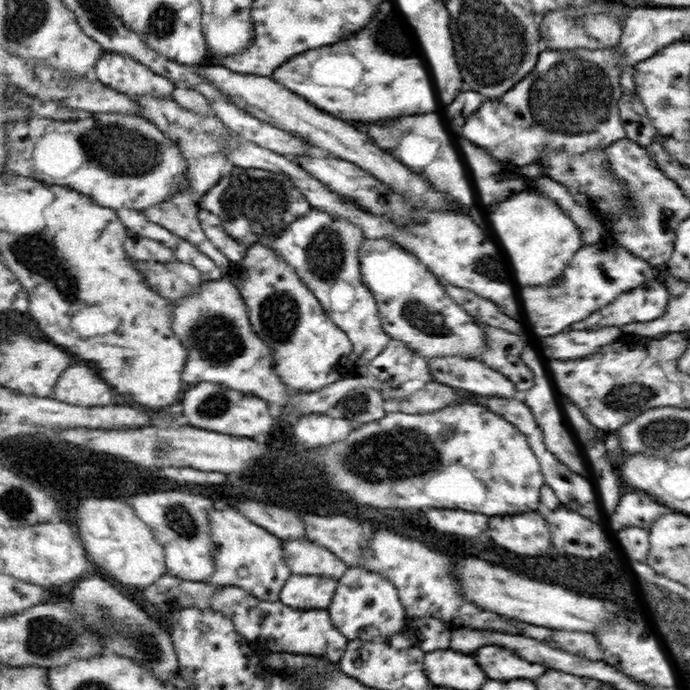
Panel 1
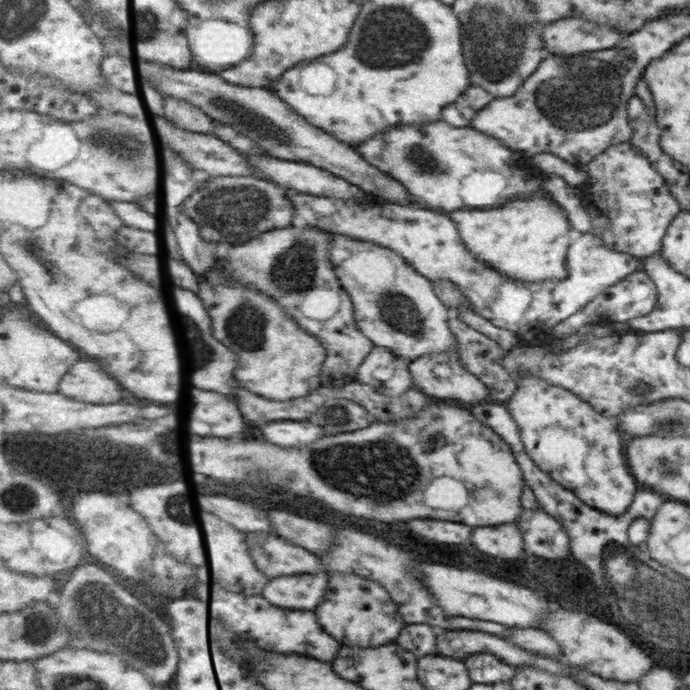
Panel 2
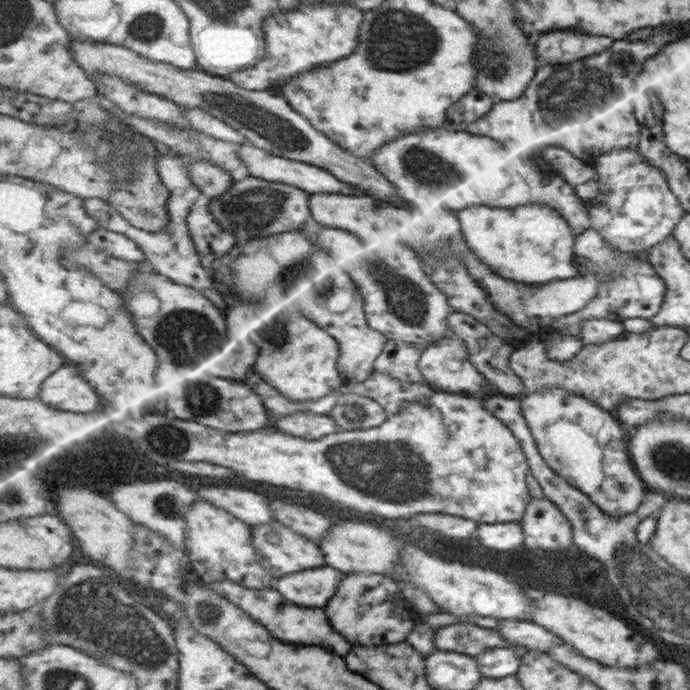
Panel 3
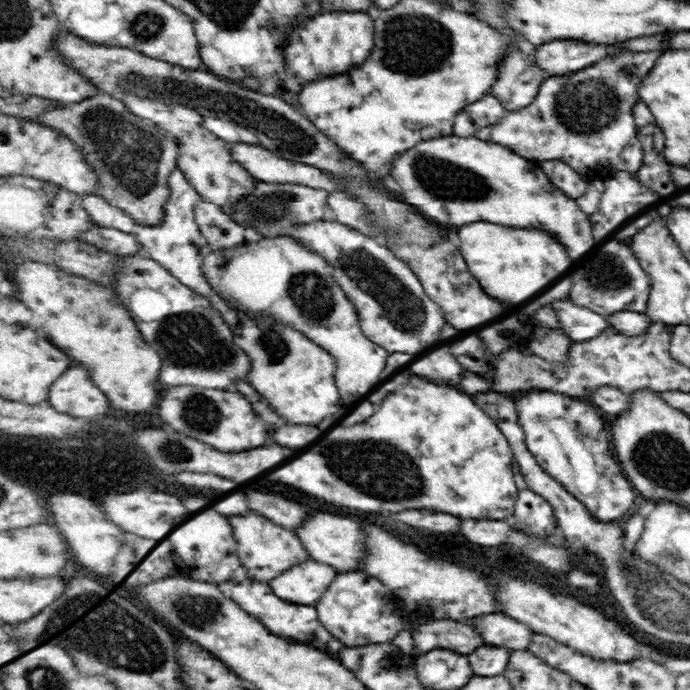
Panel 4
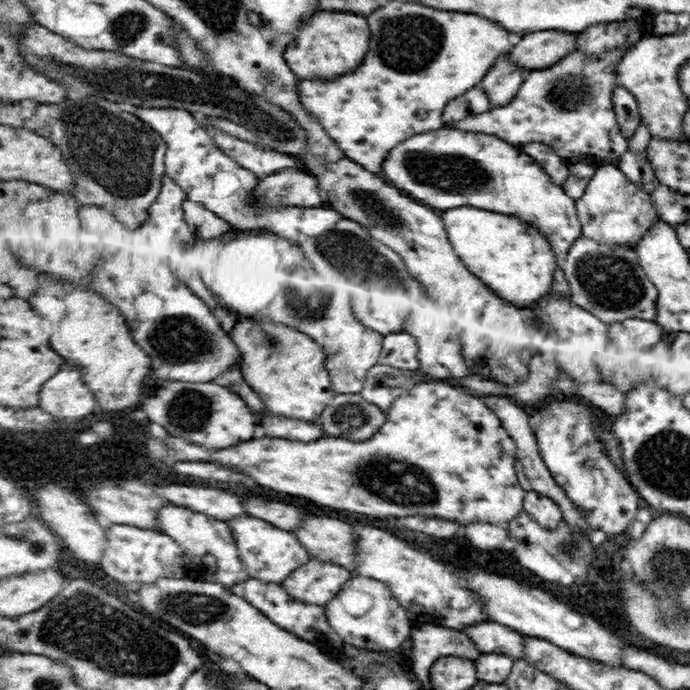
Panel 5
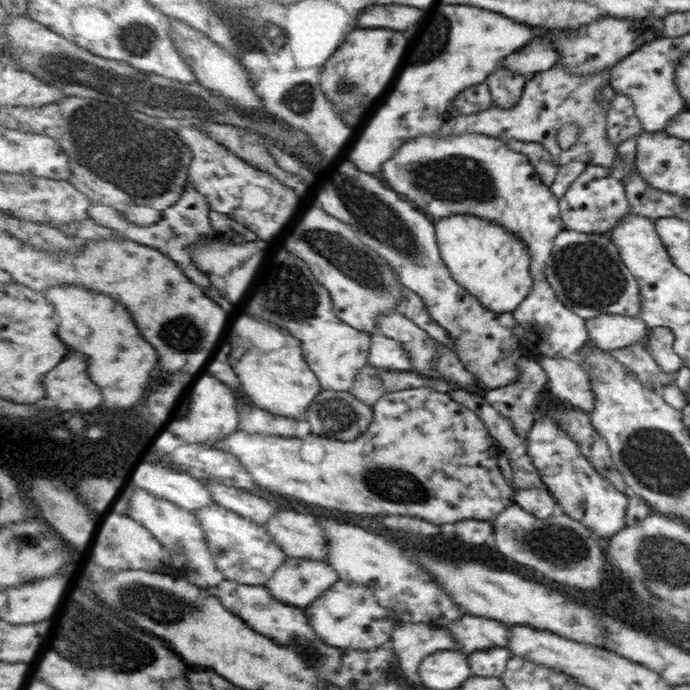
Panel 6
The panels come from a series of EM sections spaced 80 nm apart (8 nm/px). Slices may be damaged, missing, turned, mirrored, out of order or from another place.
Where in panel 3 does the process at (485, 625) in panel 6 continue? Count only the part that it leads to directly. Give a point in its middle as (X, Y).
(529, 636)

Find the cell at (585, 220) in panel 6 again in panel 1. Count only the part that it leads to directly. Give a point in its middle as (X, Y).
(659, 202)

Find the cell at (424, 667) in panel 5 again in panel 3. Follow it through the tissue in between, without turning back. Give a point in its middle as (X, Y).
(472, 641)

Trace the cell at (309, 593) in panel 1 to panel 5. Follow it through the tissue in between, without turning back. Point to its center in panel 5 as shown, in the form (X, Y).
(317, 582)

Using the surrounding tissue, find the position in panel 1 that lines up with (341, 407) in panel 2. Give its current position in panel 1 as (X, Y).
(359, 399)

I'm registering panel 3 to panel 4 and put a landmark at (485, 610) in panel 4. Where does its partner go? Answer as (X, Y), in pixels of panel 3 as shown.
(494, 613)

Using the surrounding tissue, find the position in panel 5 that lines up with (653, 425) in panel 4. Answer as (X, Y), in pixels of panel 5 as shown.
(664, 428)

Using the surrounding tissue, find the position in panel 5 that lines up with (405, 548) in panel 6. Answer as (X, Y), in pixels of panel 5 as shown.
(416, 549)

